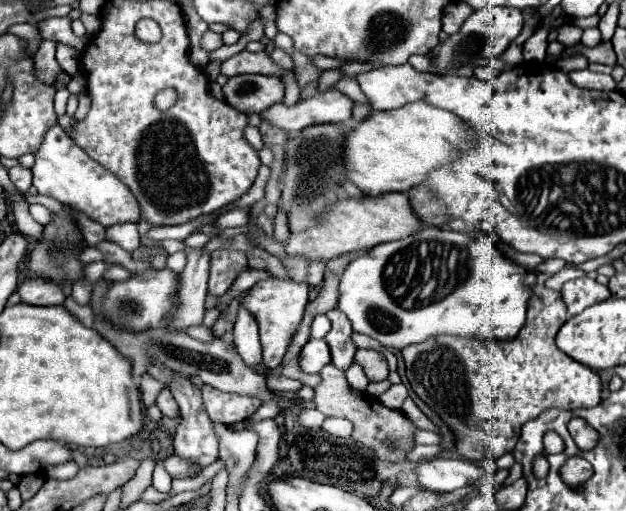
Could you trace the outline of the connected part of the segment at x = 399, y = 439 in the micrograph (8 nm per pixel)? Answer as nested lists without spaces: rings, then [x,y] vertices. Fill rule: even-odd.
[[[333,364],[325,366],[321,372],[321,384],[315,388],[315,404],[317,410],[325,416],[343,416],[353,422],[353,438],[377,452],[381,460],[405,460],[405,454],[413,448],[413,422],[401,414],[399,410],[385,408],[375,398],[357,398],[349,392],[349,384],[345,374],[337,370]]]

